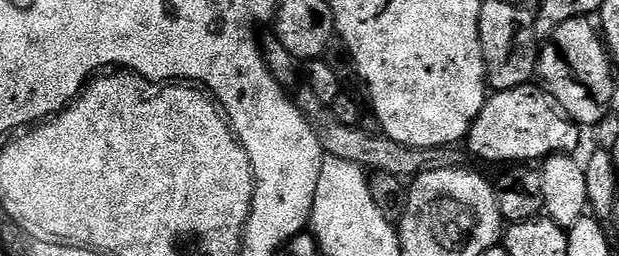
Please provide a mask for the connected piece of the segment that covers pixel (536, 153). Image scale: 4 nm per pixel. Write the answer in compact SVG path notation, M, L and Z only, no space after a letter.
M531 82L524 86L516 86L512 90L494 92L487 95L484 106L472 122L470 133L466 135L465 147L470 147L470 152L478 160L487 160L490 164L506 164L502 166L518 166L523 162L541 162L548 156L577 153L577 148L582 144L583 129L566 113L552 98L552 94L537 83Z

